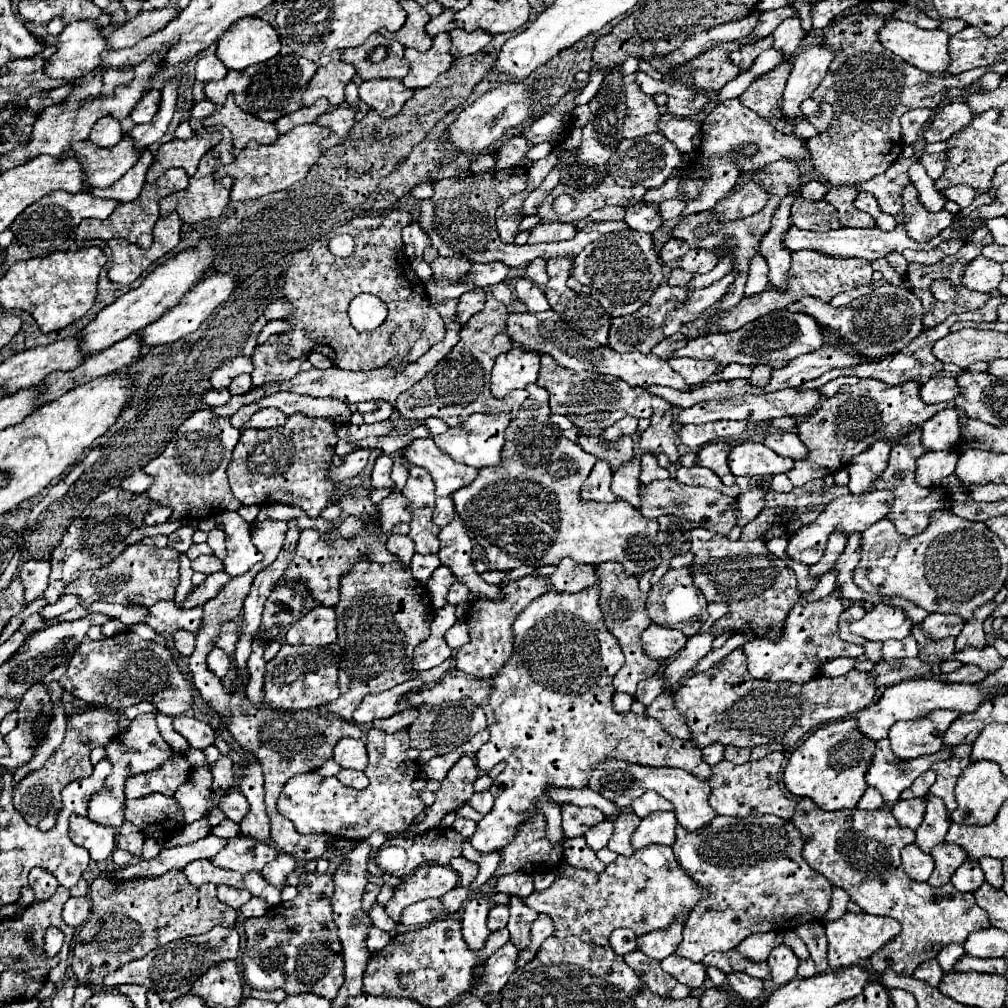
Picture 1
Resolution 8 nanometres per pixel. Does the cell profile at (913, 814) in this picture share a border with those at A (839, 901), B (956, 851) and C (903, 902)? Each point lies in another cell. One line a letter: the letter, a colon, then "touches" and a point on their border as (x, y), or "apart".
A: apart
B: apart
C: touches (897, 822)

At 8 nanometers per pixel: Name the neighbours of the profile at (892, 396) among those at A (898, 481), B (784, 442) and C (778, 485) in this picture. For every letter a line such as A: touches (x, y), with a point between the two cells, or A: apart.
A: touches (906, 433)
B: touches (804, 444)
C: touches (789, 480)

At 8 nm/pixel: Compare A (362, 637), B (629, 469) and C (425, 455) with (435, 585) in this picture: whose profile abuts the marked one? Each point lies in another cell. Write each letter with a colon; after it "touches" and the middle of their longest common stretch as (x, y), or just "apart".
A: touches (429, 597)
B: apart
C: apart

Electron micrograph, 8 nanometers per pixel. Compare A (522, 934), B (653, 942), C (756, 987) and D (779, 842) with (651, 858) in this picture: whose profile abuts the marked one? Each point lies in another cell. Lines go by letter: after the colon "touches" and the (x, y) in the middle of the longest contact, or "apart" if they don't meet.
A: touches (529, 906)
B: touches (662, 930)
C: apart
D: touches (691, 879)

